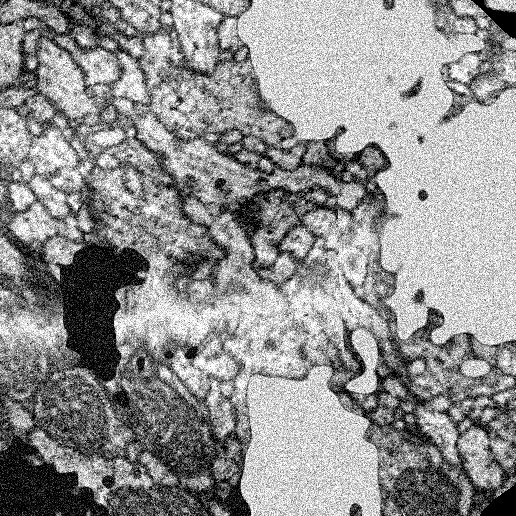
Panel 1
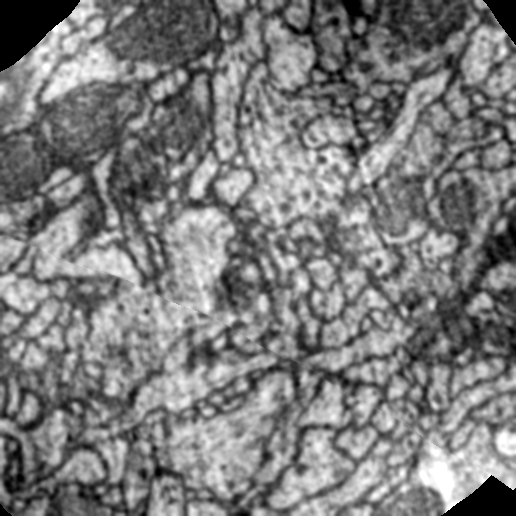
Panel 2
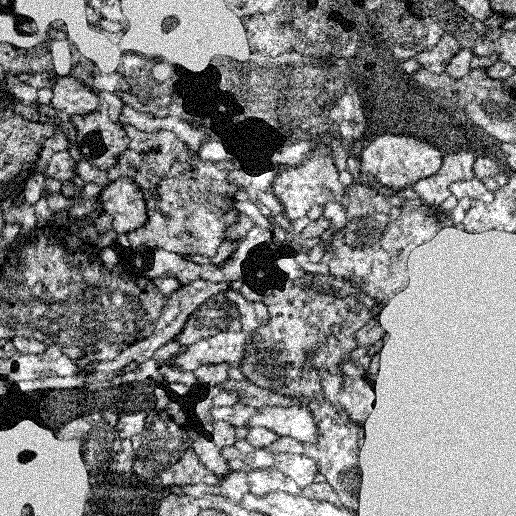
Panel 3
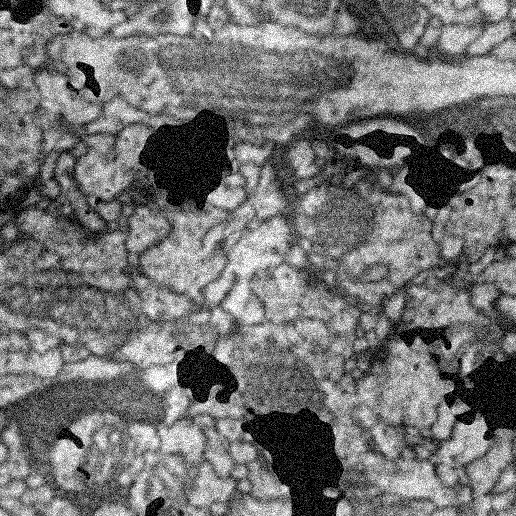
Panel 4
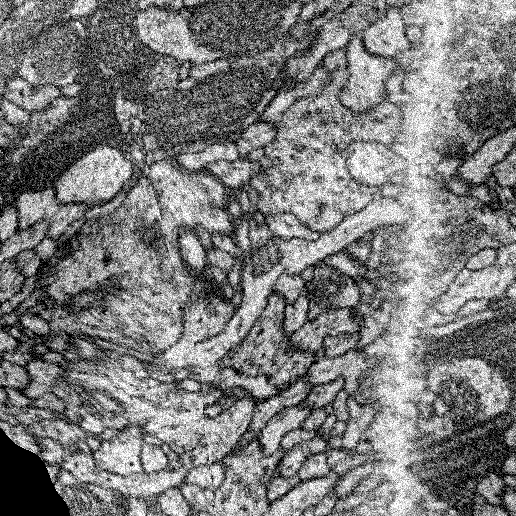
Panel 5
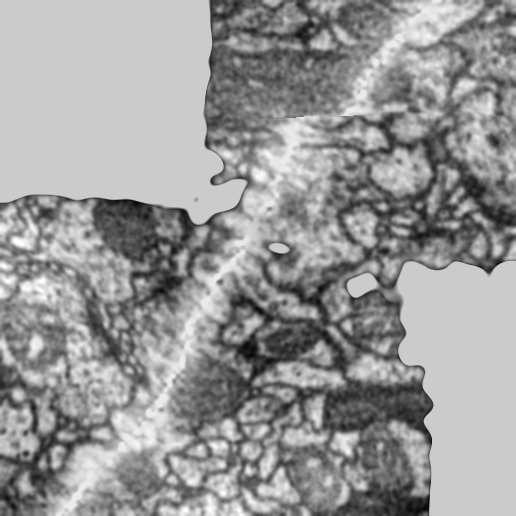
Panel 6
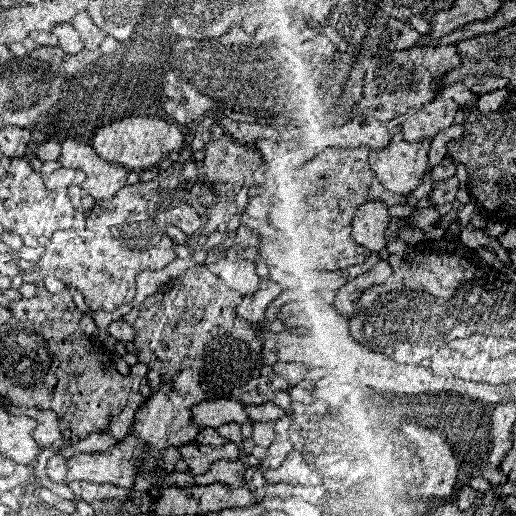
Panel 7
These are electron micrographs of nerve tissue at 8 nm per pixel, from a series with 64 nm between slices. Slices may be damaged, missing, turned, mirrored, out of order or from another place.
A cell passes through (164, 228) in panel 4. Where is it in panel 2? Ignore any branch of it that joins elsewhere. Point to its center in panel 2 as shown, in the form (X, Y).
(336, 130)

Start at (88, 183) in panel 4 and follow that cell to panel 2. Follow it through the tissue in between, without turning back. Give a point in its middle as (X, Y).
(291, 55)

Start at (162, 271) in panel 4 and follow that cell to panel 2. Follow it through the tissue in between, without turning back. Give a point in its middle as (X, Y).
(294, 181)

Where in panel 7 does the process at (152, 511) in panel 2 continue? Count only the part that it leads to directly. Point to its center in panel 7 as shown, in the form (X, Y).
(13, 438)

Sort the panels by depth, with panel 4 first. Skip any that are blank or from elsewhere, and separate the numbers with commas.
4, 6, 7, 3, 5, 1, 2

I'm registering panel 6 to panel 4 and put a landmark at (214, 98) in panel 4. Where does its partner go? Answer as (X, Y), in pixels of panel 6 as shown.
(315, 106)

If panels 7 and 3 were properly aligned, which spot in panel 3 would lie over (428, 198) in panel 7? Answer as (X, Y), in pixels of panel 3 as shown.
(70, 174)

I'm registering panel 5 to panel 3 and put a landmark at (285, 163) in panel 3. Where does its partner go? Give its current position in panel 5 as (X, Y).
(195, 167)

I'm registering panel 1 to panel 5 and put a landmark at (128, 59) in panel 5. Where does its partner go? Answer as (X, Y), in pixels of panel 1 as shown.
(87, 396)

